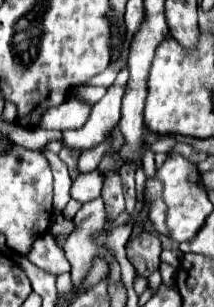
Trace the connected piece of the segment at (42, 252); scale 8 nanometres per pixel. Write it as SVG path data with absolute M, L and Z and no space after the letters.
M41 235L31 251L27 253L27 259L41 267L43 271L51 273L51 275L59 275L59 273L65 273L65 271L71 271L69 267L69 261L65 259L65 251L59 247L57 239L51 237L51 235Z

